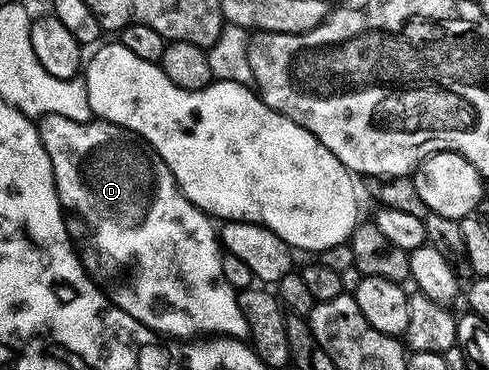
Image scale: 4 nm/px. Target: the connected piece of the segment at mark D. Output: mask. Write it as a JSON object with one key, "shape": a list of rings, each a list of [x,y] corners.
{"shape":[[[48,114],[37,123],[37,128],[38,138],[48,152],[48,160],[52,160],[54,183],[56,184],[58,198],[62,201],[62,209],[73,221],[75,218],[82,225],[78,230],[78,234],[76,230],[76,246],[80,251],[82,265],[85,266],[87,274],[101,286],[102,293],[114,305],[119,306],[124,312],[128,312],[128,316],[132,316],[140,324],[144,324],[149,330],[154,331],[155,334],[163,335],[170,340],[194,340],[199,336],[245,339],[248,335],[248,324],[244,320],[244,314],[240,312],[238,307],[238,294],[228,284],[228,280],[224,280],[224,272],[222,271],[223,251],[220,249],[220,240],[216,235],[216,226],[213,226],[215,223],[212,221],[211,215],[207,214],[205,210],[193,206],[182,195],[182,191],[178,189],[173,176],[170,175],[170,169],[160,160],[151,157],[145,149],[142,151],[134,143],[137,141],[122,127],[105,120],[77,122],[76,120],[68,120],[64,116]]]}

